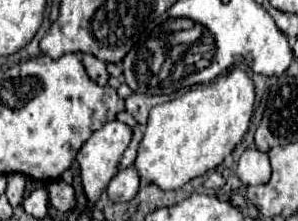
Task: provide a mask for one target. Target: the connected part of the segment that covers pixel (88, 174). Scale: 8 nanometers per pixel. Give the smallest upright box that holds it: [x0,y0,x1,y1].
[77,121,131,203]

